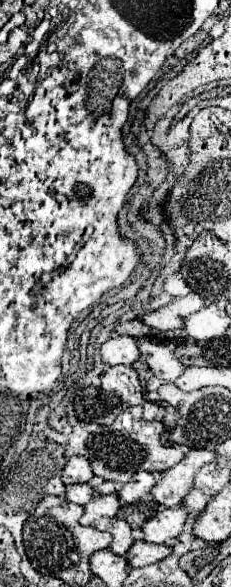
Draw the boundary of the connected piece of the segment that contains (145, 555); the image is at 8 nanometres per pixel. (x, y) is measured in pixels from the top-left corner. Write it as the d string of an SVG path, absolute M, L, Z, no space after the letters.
M135 542L127 554L127 560L133 568L143 568L153 562L159 562L171 554L171 546L167 544L151 544L151 542Z

